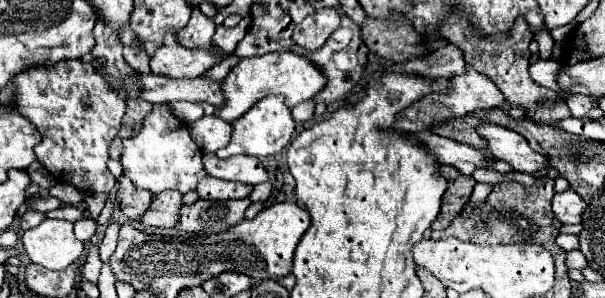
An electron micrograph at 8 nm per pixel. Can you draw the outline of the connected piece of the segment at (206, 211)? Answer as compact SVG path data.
M198 199L192 205L182 205L178 231L194 233L220 233L228 227L238 225L244 219L244 211L250 207L250 199L228 199L228 201L206 201Z

